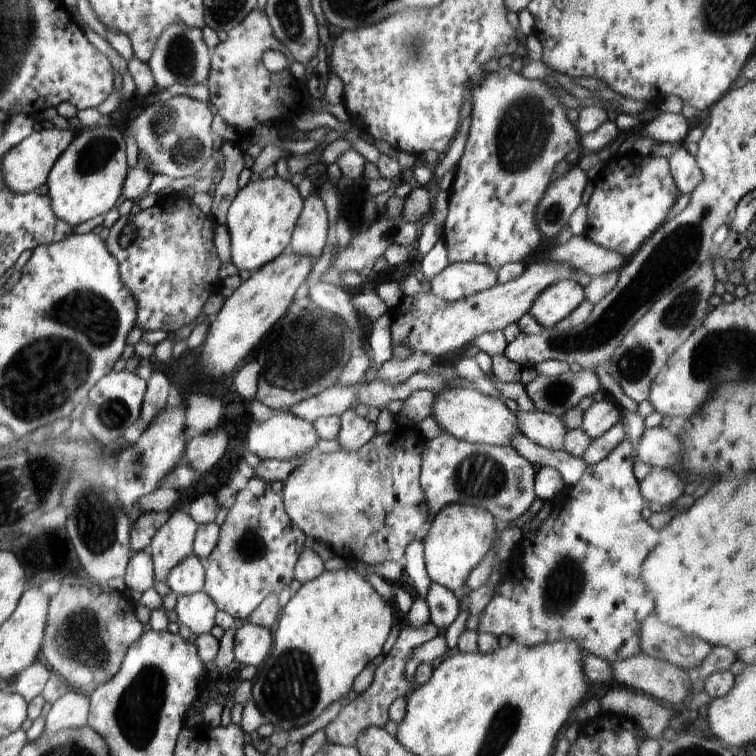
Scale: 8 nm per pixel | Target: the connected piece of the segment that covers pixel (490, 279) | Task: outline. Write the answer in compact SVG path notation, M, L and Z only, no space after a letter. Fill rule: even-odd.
M476 262L450 263L442 272L427 282L431 293L450 301L471 297L492 289L499 282L494 268Z

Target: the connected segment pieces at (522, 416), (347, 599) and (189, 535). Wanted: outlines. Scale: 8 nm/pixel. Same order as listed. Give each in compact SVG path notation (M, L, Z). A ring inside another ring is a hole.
M543 411L516 413L519 419L520 433L525 435L537 446L550 450L563 450L567 428L561 416L544 413Z
M326 570L320 577L302 585L284 607L284 616L274 628L276 650L271 650L272 658L262 663L252 680L251 699L264 716L264 721L272 724L274 731L282 730L286 738L290 738L292 730L309 724L330 704L345 702L356 676L382 652L392 624L392 608L354 570Z
M182 511L174 512L164 522L147 549L153 561L155 582L164 582L172 568L192 554L196 522Z

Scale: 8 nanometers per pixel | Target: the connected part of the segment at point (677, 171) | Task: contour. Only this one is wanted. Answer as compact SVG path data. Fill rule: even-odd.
M680 144L670 157L668 157L668 166L674 175L676 186L684 194L691 194L694 188L702 182L702 172L696 163L695 157L687 152L687 146Z

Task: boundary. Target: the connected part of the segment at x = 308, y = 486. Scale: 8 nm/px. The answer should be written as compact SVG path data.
M406 429L406 431L393 430L387 434L376 434L369 442L366 442L356 452L346 452L346 450L338 450L338 452L330 452L322 454L312 454L307 459L301 461L296 467L296 470L288 476L282 490L282 499L287 515L295 526L299 527L304 534L313 538L315 541L322 542L332 549L332 552L337 557L342 557L347 561L362 562L363 564L378 565L384 562L399 562L402 563L406 557L407 548L414 542L416 532L420 530L423 524L428 520L428 502L427 496L424 495L422 484L422 472L424 462L424 450L426 450L426 441L422 439L414 429Z

